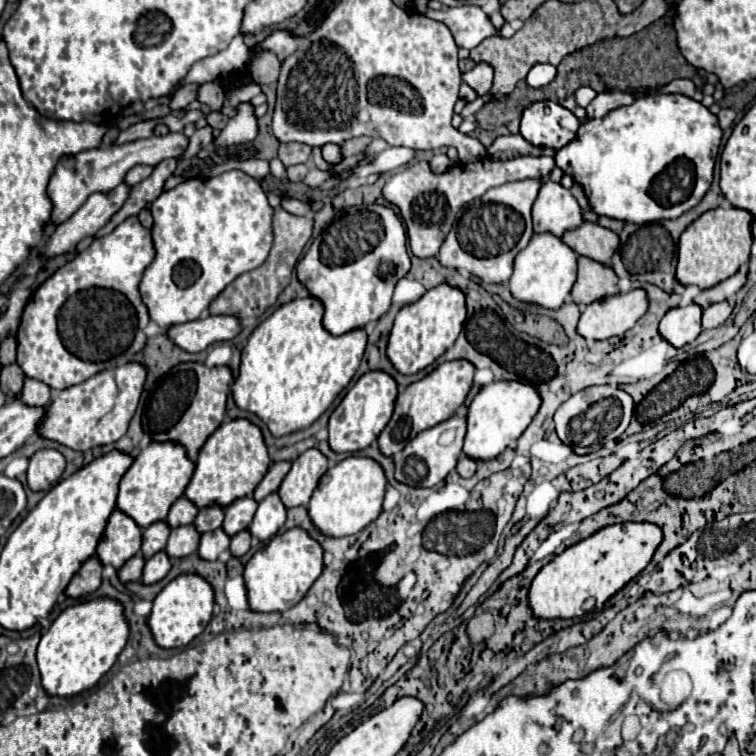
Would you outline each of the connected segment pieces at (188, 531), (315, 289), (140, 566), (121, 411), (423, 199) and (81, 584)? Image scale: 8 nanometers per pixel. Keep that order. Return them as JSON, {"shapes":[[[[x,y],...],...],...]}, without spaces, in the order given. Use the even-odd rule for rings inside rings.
{"shapes":[[[[178,526],[170,532],[168,544],[166,544],[166,554],[170,558],[182,558],[188,556],[192,552],[198,550],[198,542],[200,542],[200,534],[196,530],[196,526]]],[[[382,204],[344,208],[342,212],[334,214],[332,222],[314,234],[308,252],[296,266],[298,280],[310,290],[312,296],[322,300],[322,324],[334,336],[354,328],[364,328],[370,320],[386,314],[394,286],[408,274],[408,270],[410,256],[406,250],[406,230],[396,212]],[[338,216],[342,216],[342,222]],[[340,258],[356,260],[344,262]]],[[[136,554],[134,558],[130,558],[124,568],[118,570],[120,574],[120,580],[122,582],[132,582],[132,580],[140,580],[142,578],[142,572],[144,572],[144,556],[142,554]]],[[[126,362],[114,370],[94,374],[82,384],[60,390],[48,404],[46,416],[38,426],[38,436],[50,438],[58,444],[64,444],[80,452],[94,446],[116,442],[128,430],[144,382],[146,382],[146,366],[140,362]]],[[[518,156],[510,160],[492,160],[484,158],[482,162],[472,162],[472,166],[456,164],[444,174],[434,174],[428,168],[428,162],[416,162],[412,166],[406,166],[398,172],[394,172],[386,182],[386,200],[396,204],[400,208],[400,214],[406,222],[410,248],[418,258],[430,258],[438,256],[438,248],[444,242],[450,226],[456,222],[456,212],[462,204],[482,196],[488,188],[522,180],[522,178],[540,178],[550,174],[554,168],[552,156]],[[416,202],[416,212],[414,212]]],[[[92,556],[82,564],[78,574],[74,574],[74,578],[70,580],[70,584],[66,588],[66,596],[70,596],[70,598],[88,596],[100,584],[102,584],[102,562],[96,556]]]]}

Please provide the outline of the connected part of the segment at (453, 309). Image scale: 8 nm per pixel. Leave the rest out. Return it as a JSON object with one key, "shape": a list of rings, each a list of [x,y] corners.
{"shape":[[[438,284],[430,288],[420,300],[406,304],[398,312],[394,328],[390,332],[386,354],[398,372],[416,374],[418,370],[424,370],[428,364],[432,364],[440,354],[444,354],[456,342],[464,326],[464,320],[466,320],[464,292],[450,284]]]}

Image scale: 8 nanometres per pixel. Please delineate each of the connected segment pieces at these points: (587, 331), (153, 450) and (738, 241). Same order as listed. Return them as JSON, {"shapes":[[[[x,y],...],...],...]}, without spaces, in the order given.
{"shapes":[[[[634,288],[626,294],[614,294],[610,298],[600,298],[584,308],[578,322],[578,332],[588,340],[604,340],[604,338],[620,336],[626,330],[630,330],[648,312],[648,306],[650,306],[648,296],[646,296],[646,290],[642,288]]],[[[150,442],[132,462],[124,478],[120,480],[118,508],[128,514],[140,528],[146,528],[158,520],[166,520],[170,506],[184,494],[194,474],[194,462],[188,458],[186,448],[178,442]]],[[[714,208],[704,212],[680,236],[676,278],[682,284],[696,284],[700,288],[710,288],[736,274],[738,268],[746,264],[750,258],[750,246],[754,240],[750,226],[752,214],[740,208],[726,208],[726,210]]]]}

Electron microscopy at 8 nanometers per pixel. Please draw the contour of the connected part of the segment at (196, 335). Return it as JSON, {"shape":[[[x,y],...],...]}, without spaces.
{"shape":[[[206,316],[182,326],[172,326],[168,336],[186,352],[202,352],[214,342],[232,340],[240,332],[234,316]]]}

